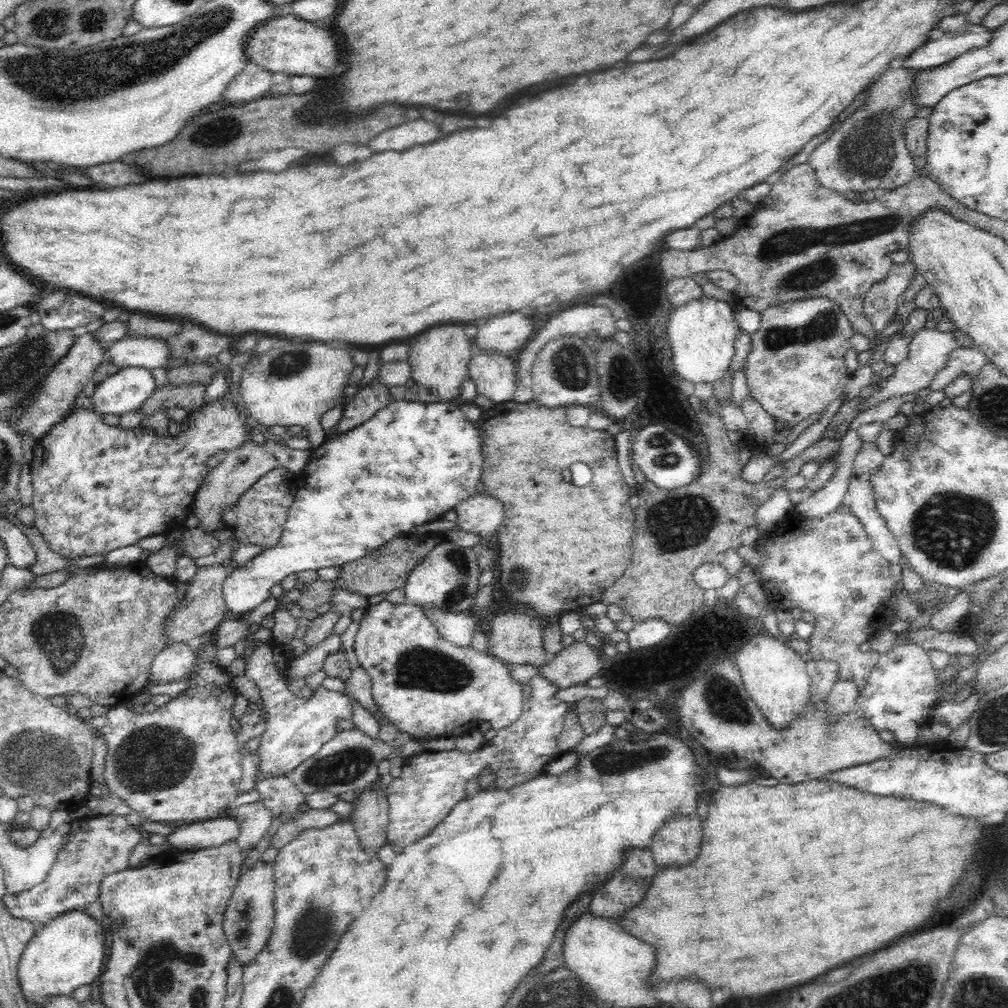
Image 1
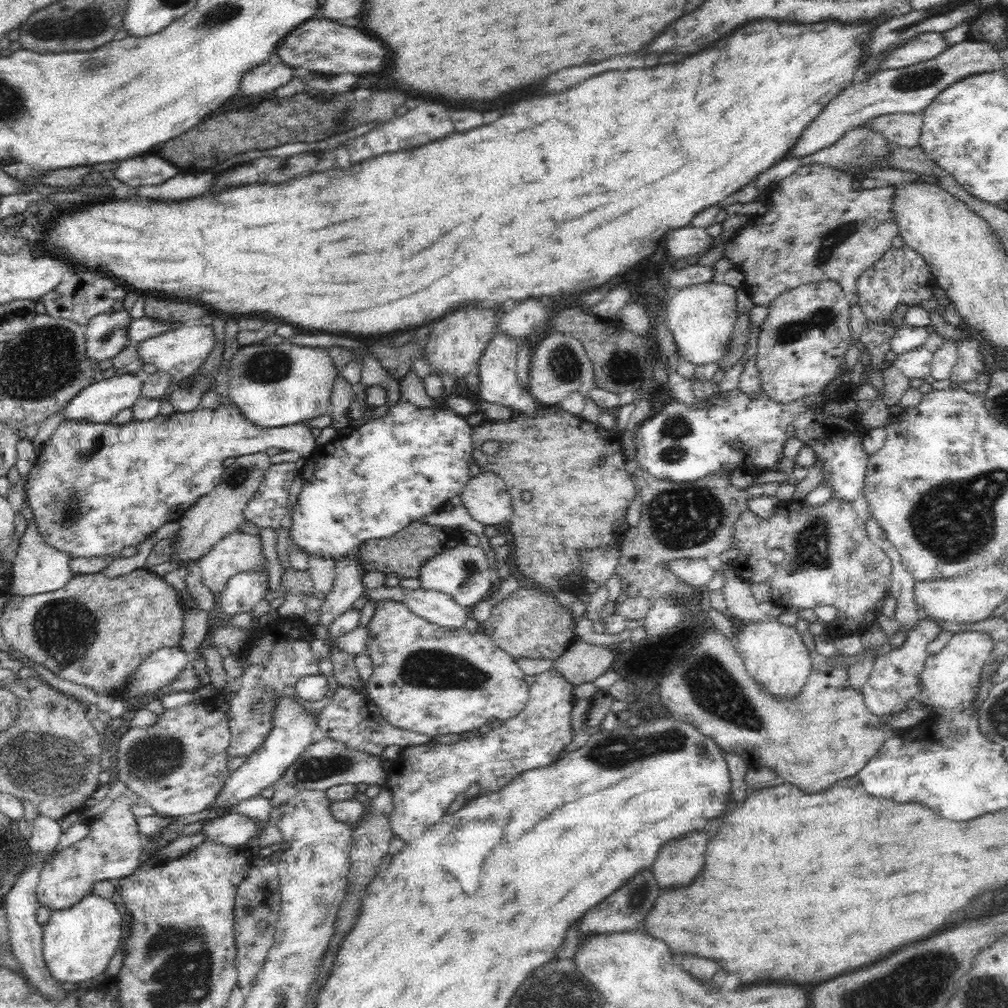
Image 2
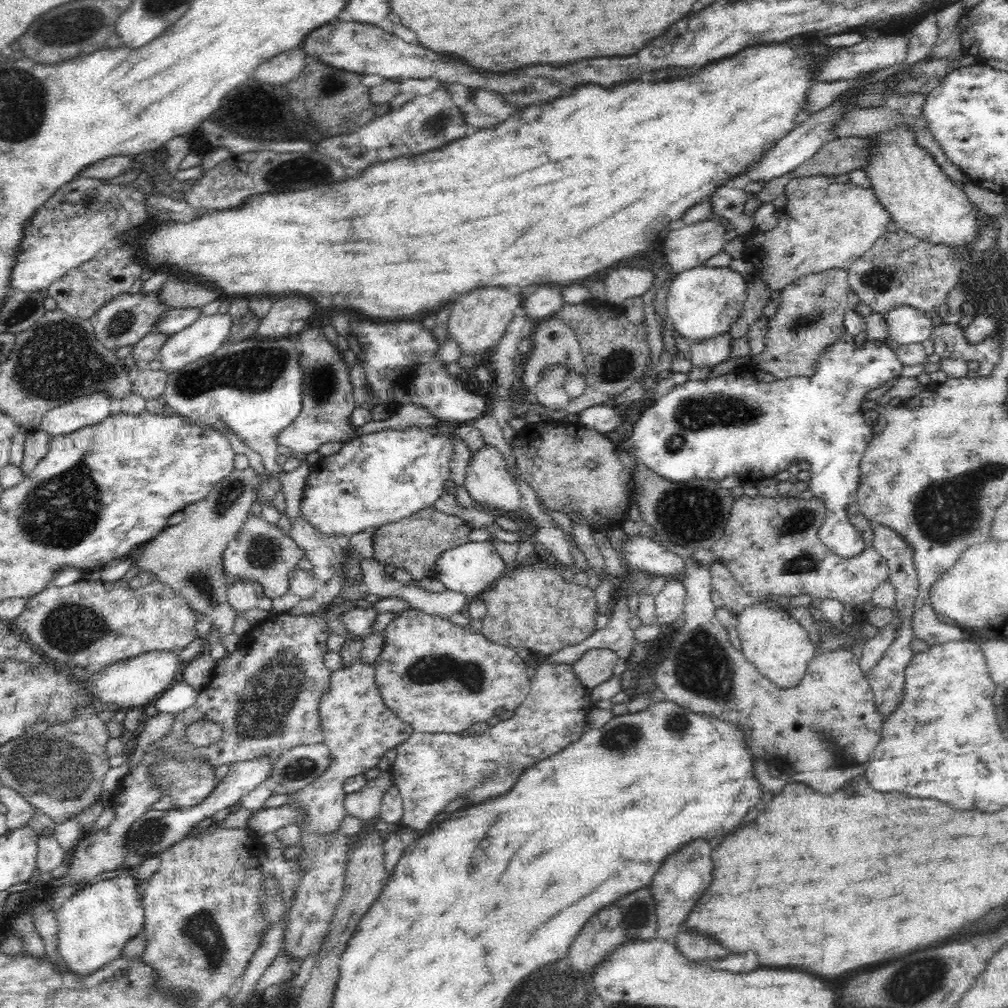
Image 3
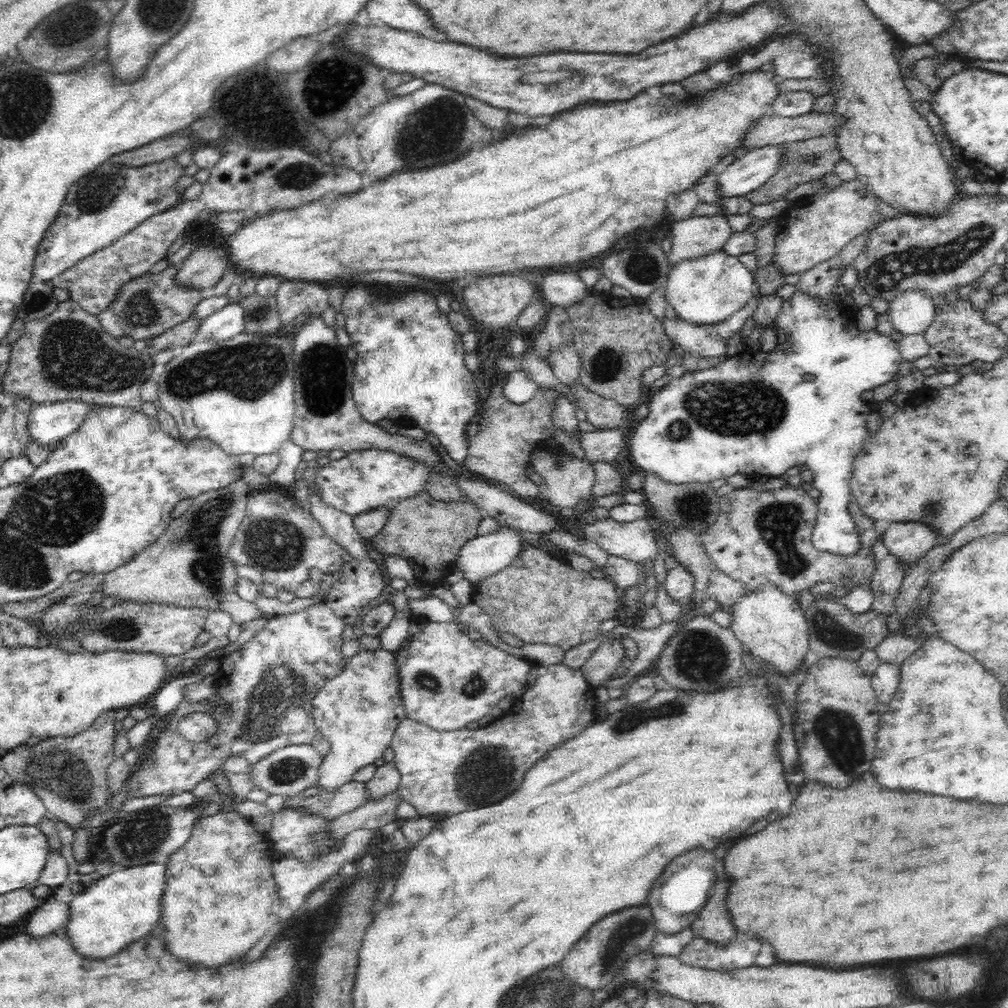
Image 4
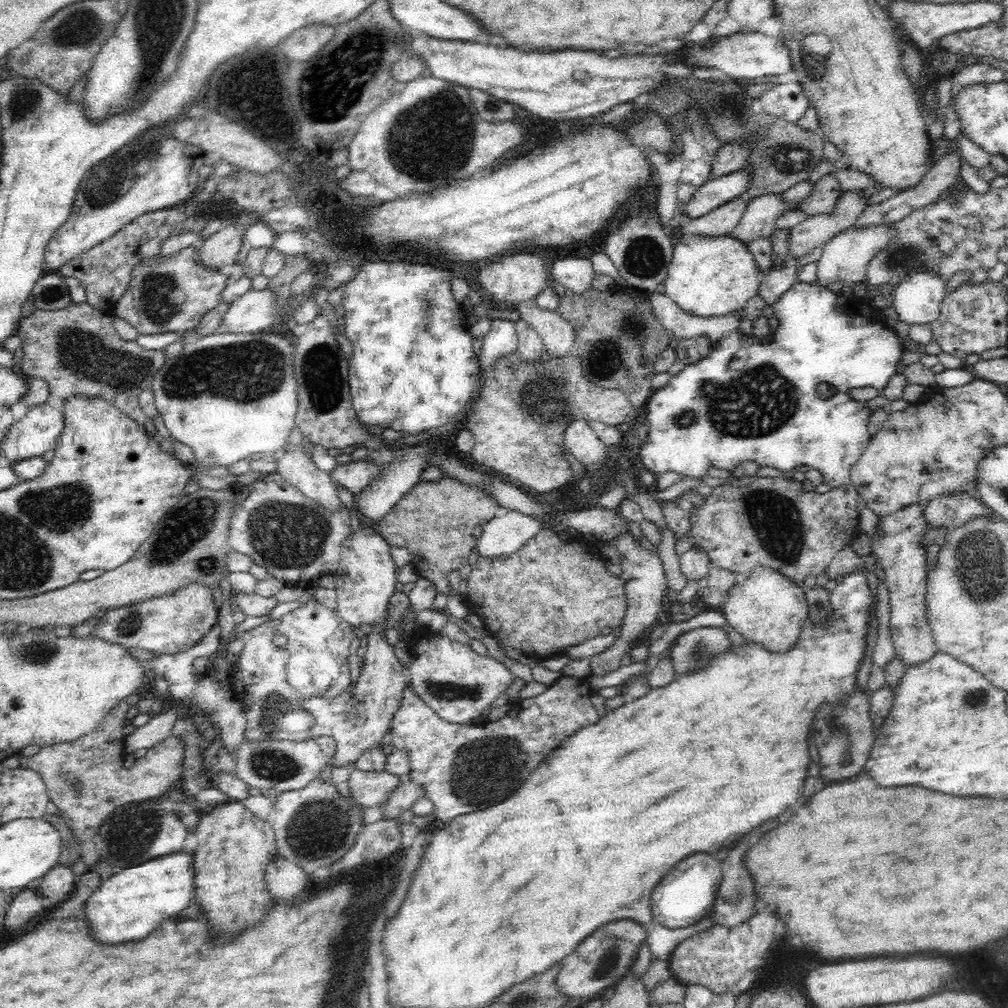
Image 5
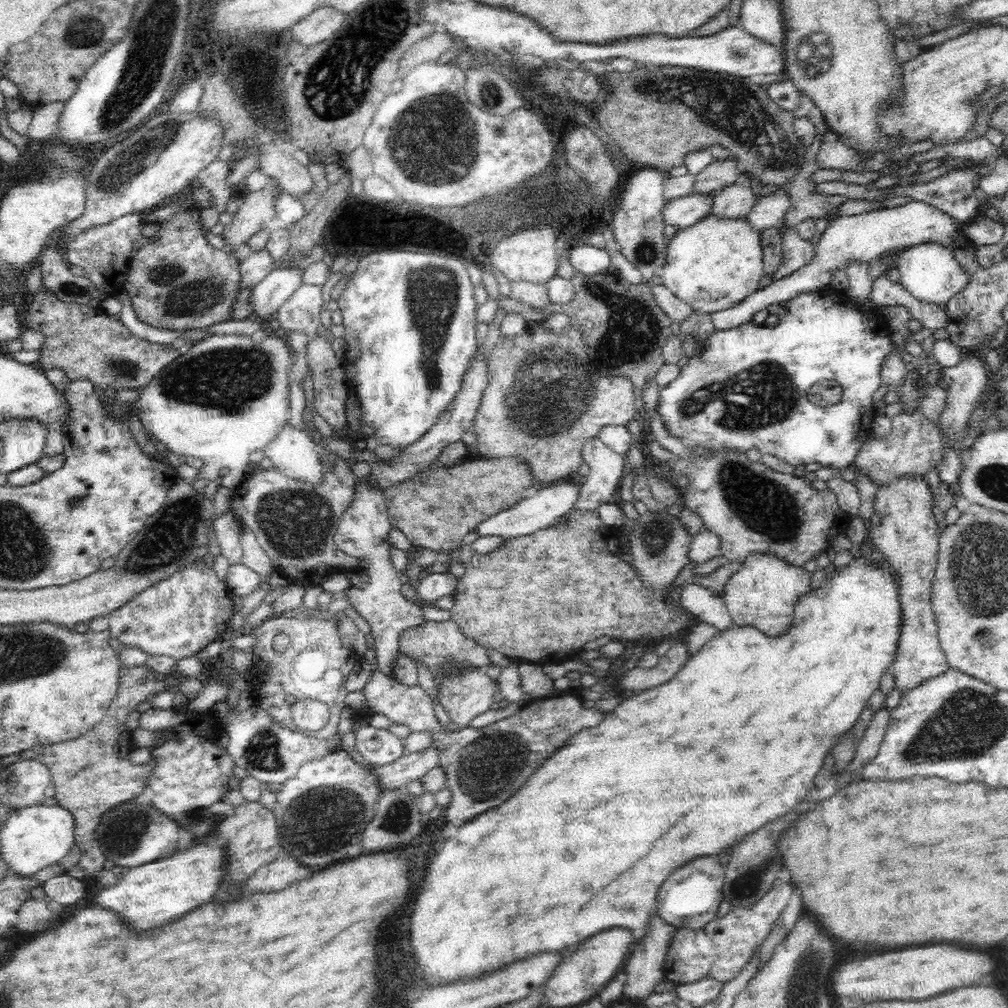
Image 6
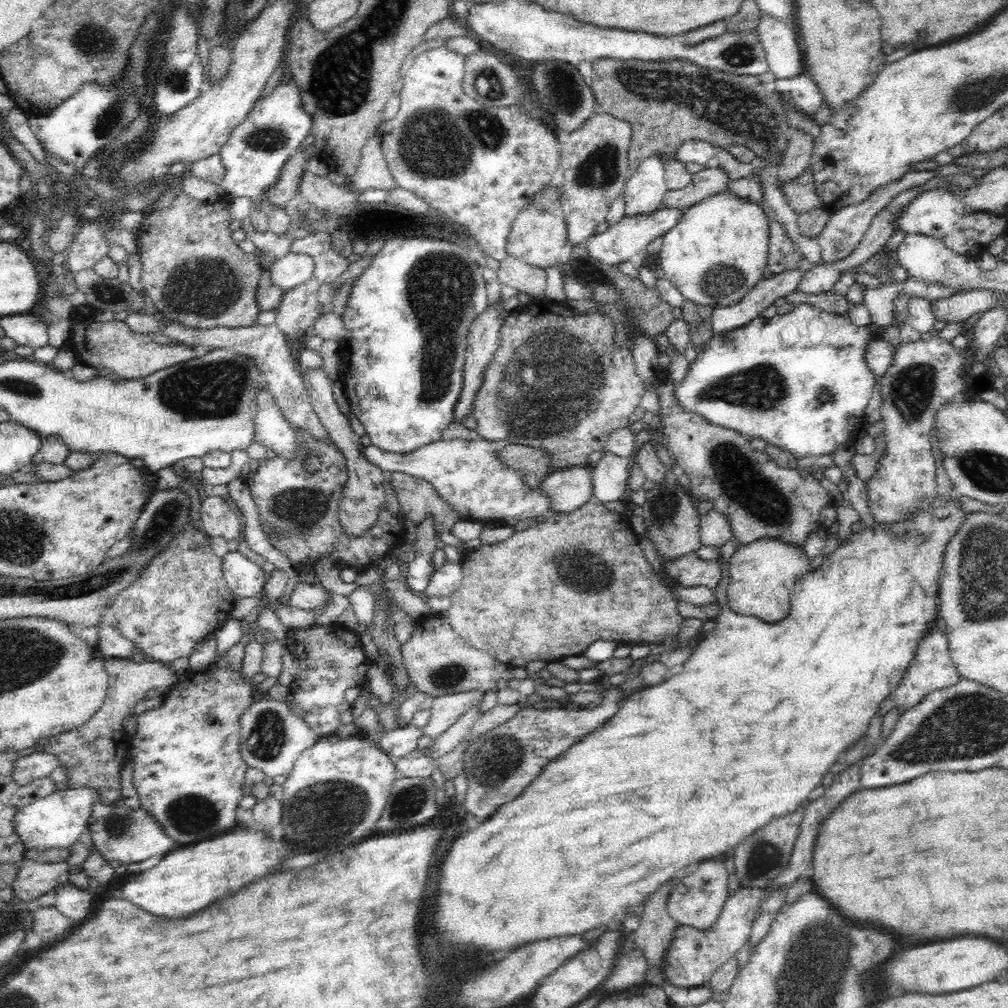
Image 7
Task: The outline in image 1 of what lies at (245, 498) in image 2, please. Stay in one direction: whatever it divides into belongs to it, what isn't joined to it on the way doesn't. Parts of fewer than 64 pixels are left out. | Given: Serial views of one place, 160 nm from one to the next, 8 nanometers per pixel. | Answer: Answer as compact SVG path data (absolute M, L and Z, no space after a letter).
M272 440L259 445L254 441L246 441L241 447L231 451L224 451L219 464L208 471L208 478L204 479L204 484L194 497L193 513L191 523L195 523L206 533L219 529L226 529L222 521L222 512L226 508L232 508L238 498L252 488L258 479L269 470L282 467L293 474L304 476L304 469L312 456L312 450L294 450L284 442L278 443Z

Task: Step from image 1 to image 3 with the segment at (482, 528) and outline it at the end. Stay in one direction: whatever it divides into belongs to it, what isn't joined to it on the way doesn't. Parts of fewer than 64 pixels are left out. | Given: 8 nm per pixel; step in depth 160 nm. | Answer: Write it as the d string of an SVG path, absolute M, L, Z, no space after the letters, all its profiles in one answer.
M486 443L481 449L472 453L465 475L465 487L474 504L493 512L495 516L496 511L502 515L507 513L519 514L522 504L519 486L508 471L506 461L502 458L500 450L493 445Z

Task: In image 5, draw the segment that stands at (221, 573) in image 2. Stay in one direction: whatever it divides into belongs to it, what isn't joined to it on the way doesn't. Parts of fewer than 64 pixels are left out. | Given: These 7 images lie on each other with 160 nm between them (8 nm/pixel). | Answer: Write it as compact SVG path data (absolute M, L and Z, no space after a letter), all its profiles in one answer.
M279 473L263 476L248 486L237 484L234 490L238 502L229 524L229 551L249 556L253 564L265 568L269 576L293 587L302 586L306 580L318 576L335 574L341 561L341 545L347 540L346 536L351 534L348 528L350 514L344 505L340 511L332 513L313 504L310 498L304 497L300 490L290 485Z

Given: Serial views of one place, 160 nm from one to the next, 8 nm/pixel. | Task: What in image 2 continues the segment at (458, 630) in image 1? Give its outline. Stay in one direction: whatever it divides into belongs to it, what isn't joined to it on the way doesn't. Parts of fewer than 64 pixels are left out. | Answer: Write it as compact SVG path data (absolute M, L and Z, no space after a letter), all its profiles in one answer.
M380 587L366 589L369 600L392 600L402 602L419 618L427 622L447 628L462 630L464 624L472 618L471 609L462 607L453 598L438 590L403 589L396 587Z

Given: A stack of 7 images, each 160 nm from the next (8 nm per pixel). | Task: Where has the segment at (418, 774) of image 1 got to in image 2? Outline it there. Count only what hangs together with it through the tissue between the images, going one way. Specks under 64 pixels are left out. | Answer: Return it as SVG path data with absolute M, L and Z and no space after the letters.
M552 669L546 670L546 672L542 672L540 674L536 674L535 677L535 682L530 685L529 688L529 697L526 702L526 706L524 706L518 716L495 724L489 732L485 734L477 734L474 738L472 738L472 740L460 739L460 741L451 744L435 743L434 741L430 740L430 742L404 747L399 757L386 765L386 787L391 792L393 804L392 810L389 812L388 817L394 837L397 836L407 843L411 840L416 840L416 838L419 836L422 836L426 829L442 820L442 817L446 814L446 810L448 810L448 806L454 802L456 796L458 796L460 792L464 792L470 786L470 784L474 784L474 782L478 782L478 784L480 784L480 790L486 790L486 792L496 792L496 790L500 790L502 786L506 786L508 782L512 782L512 780L514 780L514 776L518 776L519 774L522 774L528 770L542 768L542 766L550 766L550 764L554 763L554 760L558 759L558 756L560 756L564 748L570 744L570 741L574 736L574 733L572 732L572 725L570 725L570 711L572 710L572 706L575 702L575 699L572 696L573 684L570 684L567 680L565 680L564 677L560 676L556 670Z

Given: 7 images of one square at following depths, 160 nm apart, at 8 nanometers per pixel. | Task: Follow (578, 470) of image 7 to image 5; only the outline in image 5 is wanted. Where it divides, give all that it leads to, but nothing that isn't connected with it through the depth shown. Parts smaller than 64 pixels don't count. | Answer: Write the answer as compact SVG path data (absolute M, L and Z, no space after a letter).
M508 511L483 525L482 536L476 542L476 552L484 558L500 558L516 553L542 530L540 519L518 511Z

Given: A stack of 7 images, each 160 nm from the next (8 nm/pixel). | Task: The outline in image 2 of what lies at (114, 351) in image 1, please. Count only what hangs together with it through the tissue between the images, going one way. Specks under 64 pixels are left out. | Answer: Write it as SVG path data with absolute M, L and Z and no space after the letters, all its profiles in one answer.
M198 323L182 324L175 329L168 329L162 334L147 338L137 344L139 359L146 364L154 364L158 371L164 371L172 376L172 384L160 400L170 400L177 382L187 378L200 368L215 347L216 340L212 327Z

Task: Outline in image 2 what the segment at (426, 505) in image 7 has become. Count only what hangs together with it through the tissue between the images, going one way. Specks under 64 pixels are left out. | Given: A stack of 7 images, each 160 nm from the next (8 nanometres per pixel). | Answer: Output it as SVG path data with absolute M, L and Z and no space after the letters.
M418 521L410 522L406 528L394 534L391 538L369 541L356 551L359 564L365 572L379 570L385 574L395 574L398 578L417 578L420 568L433 556L441 554L450 545L456 546L462 542L462 531L450 527L434 527Z

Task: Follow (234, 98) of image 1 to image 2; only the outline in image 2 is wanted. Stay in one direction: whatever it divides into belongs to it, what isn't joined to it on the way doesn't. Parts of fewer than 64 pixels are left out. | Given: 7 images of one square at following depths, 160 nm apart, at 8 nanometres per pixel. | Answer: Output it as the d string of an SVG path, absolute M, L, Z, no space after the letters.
M270 56L264 64L256 66L244 74L239 84L239 91L246 96L258 94L272 94L273 90L284 86L299 72L288 65L284 65L276 56Z

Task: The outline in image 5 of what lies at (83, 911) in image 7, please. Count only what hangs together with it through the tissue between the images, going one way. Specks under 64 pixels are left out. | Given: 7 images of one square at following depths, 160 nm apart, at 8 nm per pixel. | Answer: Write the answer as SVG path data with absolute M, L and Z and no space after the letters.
M58 864L53 866L36 884L42 897L48 896L55 904L59 904L71 897L74 892L76 875L71 867Z

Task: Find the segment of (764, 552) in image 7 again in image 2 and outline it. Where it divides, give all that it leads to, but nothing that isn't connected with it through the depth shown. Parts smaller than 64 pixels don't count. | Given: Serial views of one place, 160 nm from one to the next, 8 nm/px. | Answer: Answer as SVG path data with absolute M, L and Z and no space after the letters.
M778 618L762 623L745 622L736 640L745 669L757 684L776 698L796 698L800 694L813 670L813 660L795 626L784 626Z

